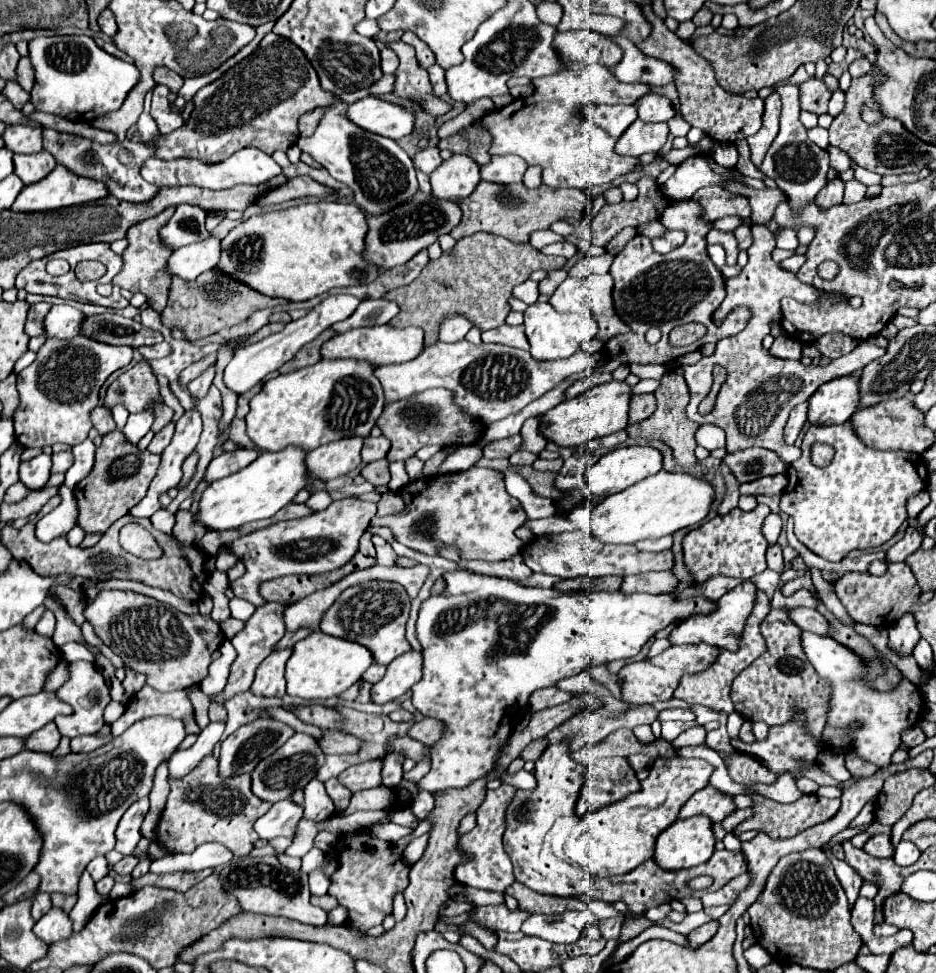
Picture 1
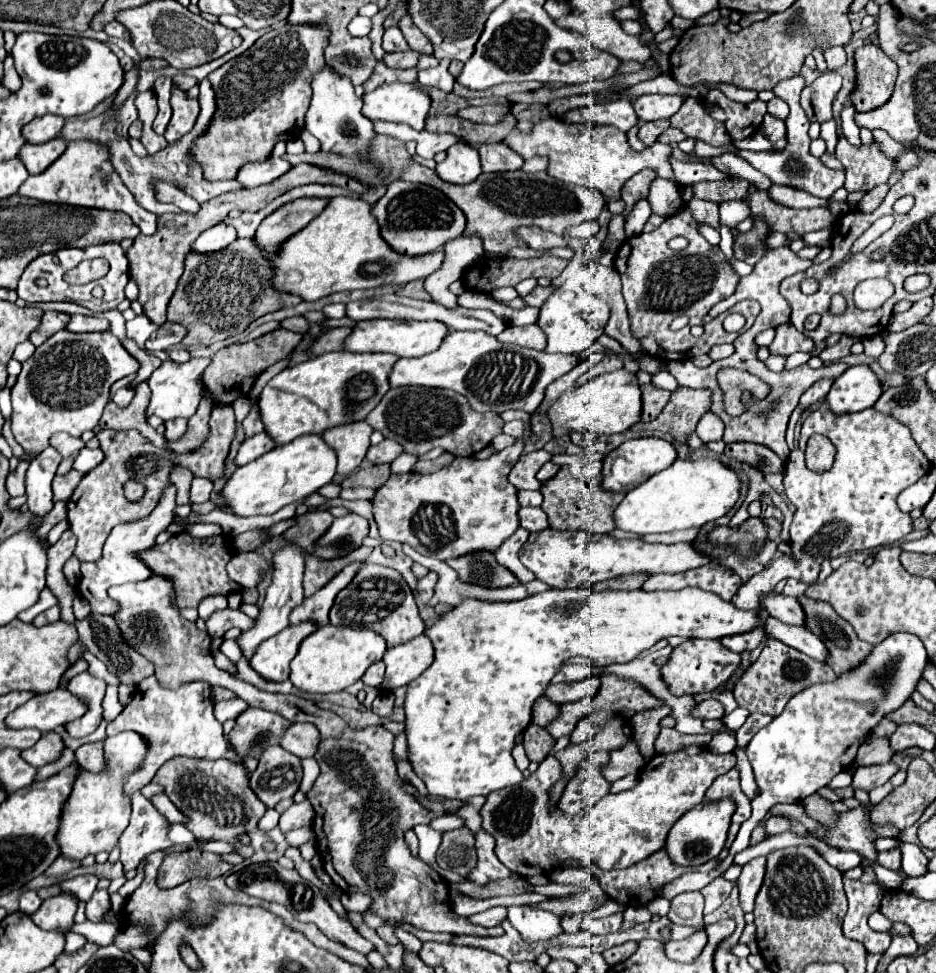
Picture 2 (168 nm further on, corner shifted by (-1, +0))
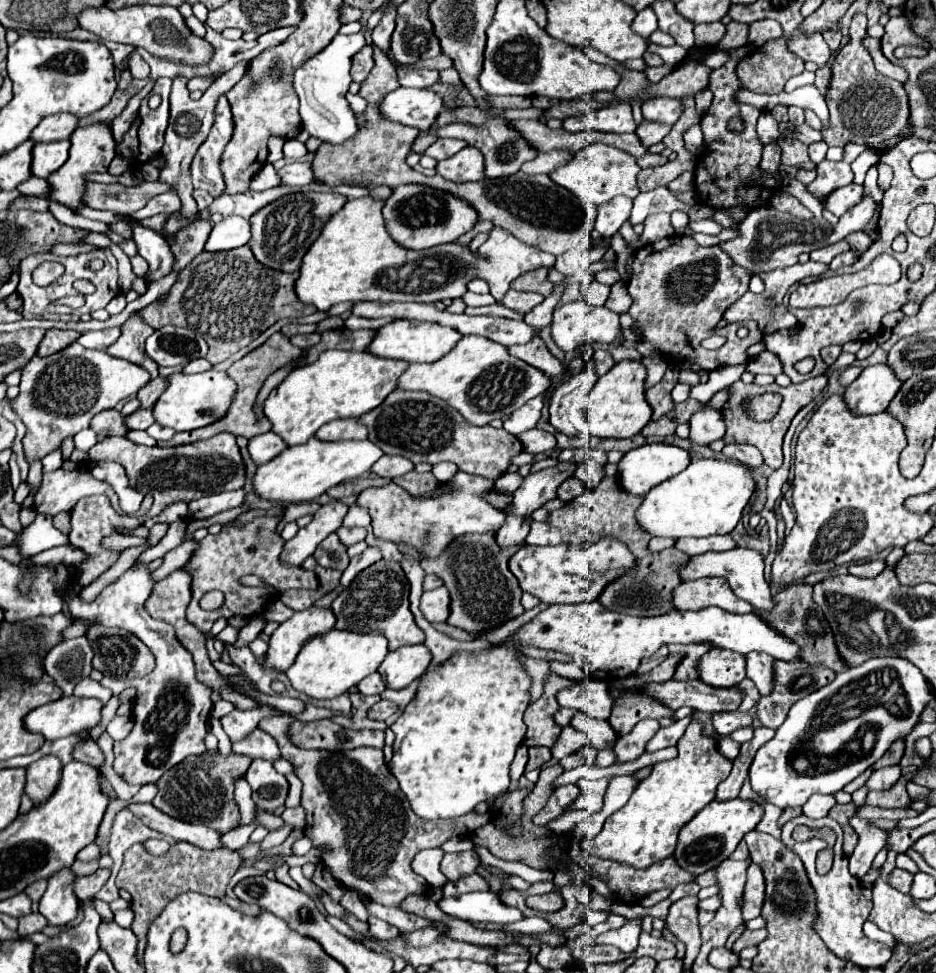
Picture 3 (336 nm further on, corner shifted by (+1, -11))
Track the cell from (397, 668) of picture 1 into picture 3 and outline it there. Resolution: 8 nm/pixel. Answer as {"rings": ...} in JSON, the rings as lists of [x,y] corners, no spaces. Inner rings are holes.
{"rings":[[[406,645],[390,651],[378,667],[378,673],[388,689],[404,689],[428,669],[430,661],[432,655],[426,645]]]}

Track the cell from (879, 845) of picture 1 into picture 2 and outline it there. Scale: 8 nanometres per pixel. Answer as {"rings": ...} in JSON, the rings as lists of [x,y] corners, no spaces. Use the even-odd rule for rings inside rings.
{"rings":[[[892,848],[892,850],[886,850],[886,852],[878,852],[878,862],[884,868],[900,870],[900,850],[898,848]]]}

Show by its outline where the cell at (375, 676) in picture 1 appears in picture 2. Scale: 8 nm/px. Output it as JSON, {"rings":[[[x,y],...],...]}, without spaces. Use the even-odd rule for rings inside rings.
{"rings":[[[380,660],[380,662],[374,662],[368,670],[366,670],[366,674],[362,676],[362,682],[364,684],[368,684],[368,686],[378,686],[380,682],[382,682],[382,678],[384,678],[384,662]]]}

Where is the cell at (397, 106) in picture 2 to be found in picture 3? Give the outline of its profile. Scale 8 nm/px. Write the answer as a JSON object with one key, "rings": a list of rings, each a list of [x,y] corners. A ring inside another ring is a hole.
{"rings":[[[398,87],[380,103],[380,113],[396,123],[428,131],[444,109],[444,101],[432,89]]]}

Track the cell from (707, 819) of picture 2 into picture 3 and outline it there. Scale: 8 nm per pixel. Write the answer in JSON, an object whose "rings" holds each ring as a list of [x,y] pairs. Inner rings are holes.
{"rings":[[[736,797],[730,801],[714,801],[710,803],[710,807],[706,807],[706,811],[700,811],[686,827],[682,827],[678,837],[678,851],[674,853],[674,859],[684,871],[692,875],[706,873],[732,855],[732,851],[742,841],[742,837],[752,829],[756,829],[762,815],[764,815],[764,807],[748,799]]]}

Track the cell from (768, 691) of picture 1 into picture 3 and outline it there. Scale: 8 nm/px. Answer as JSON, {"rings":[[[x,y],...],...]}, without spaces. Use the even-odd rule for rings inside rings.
{"rings":[[[776,661],[776,665],[774,665],[774,677],[776,677],[774,691],[772,691],[770,697],[760,697],[760,701],[758,701],[758,705],[756,705],[756,709],[758,709],[756,719],[758,719],[764,727],[778,729],[778,727],[784,723],[784,719],[786,719],[790,707],[792,707],[798,699],[802,699],[802,697],[810,695],[812,691],[818,691],[820,687],[828,685],[828,683],[834,679],[834,675],[836,675],[836,673],[834,673],[832,669],[822,667],[822,665],[808,665],[808,663],[802,663],[802,661]]]}

